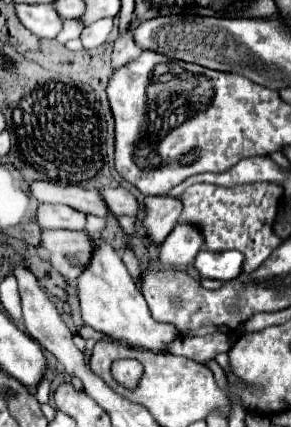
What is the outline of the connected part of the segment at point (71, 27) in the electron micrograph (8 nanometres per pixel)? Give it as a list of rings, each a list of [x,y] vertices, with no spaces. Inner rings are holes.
[[[65,20],[65,26],[63,26],[61,34],[57,34],[55,40],[57,40],[59,44],[65,44],[65,42],[71,40],[71,38],[79,38],[81,30],[83,30],[83,24],[79,24],[79,22],[71,22],[71,20]]]

